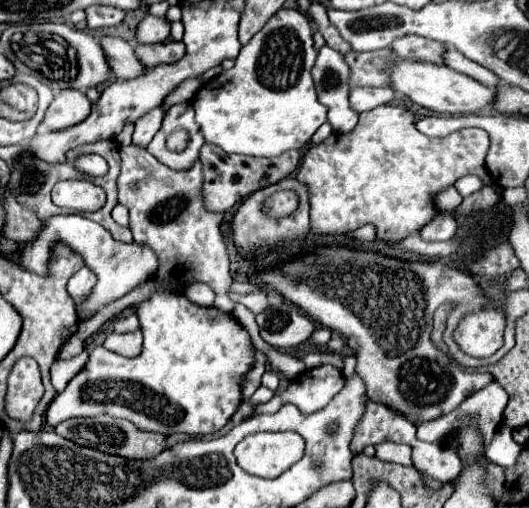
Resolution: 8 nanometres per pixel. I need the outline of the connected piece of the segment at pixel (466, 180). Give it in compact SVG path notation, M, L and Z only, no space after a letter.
M464 176L454 183L455 189L465 198L483 187L482 180L477 176Z

